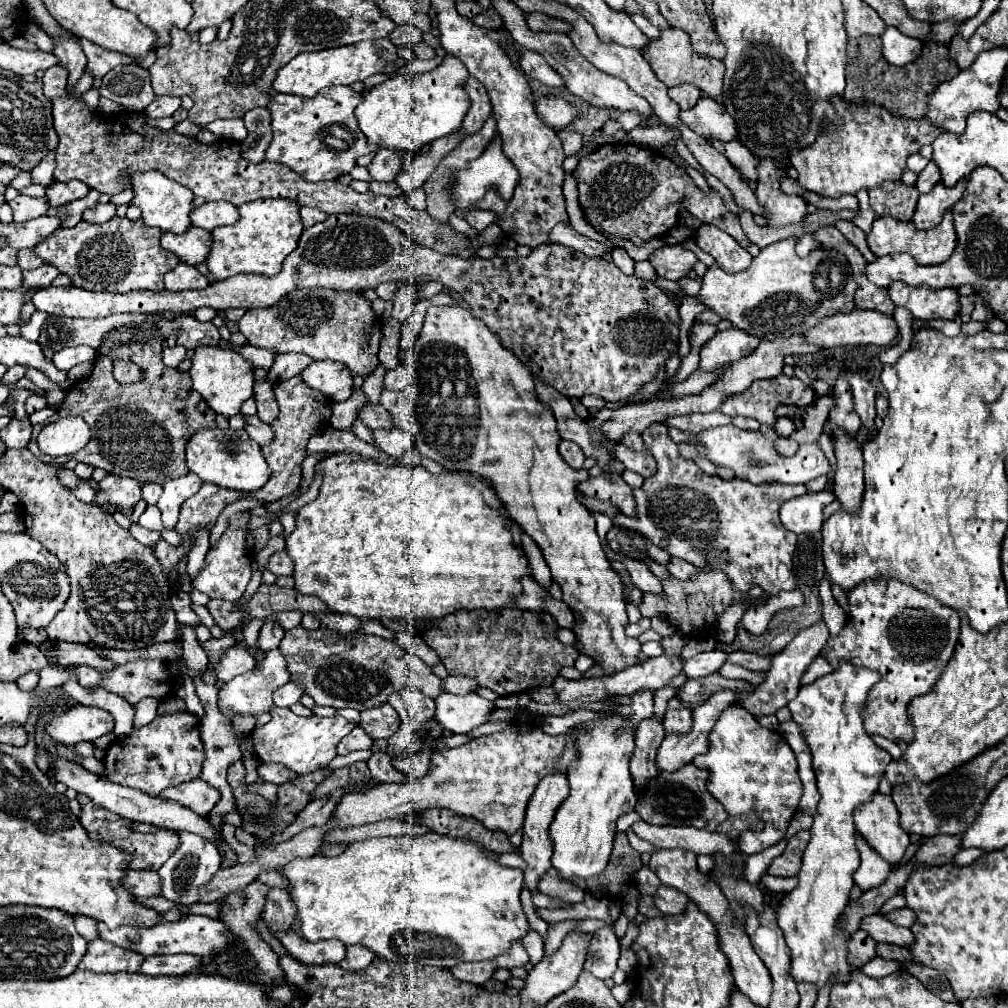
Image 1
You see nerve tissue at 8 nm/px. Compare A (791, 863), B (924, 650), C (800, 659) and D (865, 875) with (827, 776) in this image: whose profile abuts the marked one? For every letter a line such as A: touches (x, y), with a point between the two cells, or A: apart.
A: touches (803, 853)
B: touches (867, 692)
C: touches (794, 697)
D: touches (859, 859)

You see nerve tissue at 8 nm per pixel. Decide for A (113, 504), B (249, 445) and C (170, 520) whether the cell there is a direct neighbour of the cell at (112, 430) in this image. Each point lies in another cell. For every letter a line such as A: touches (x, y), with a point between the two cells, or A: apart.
A: touches (126, 477)
B: touches (190, 439)
C: touches (176, 478)

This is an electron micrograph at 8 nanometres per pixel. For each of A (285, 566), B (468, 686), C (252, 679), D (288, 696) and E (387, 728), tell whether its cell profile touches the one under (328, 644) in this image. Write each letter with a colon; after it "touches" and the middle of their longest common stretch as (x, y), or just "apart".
A: apart
B: touches (443, 686)
C: touches (287, 663)
D: touches (299, 683)
E: touches (372, 707)

